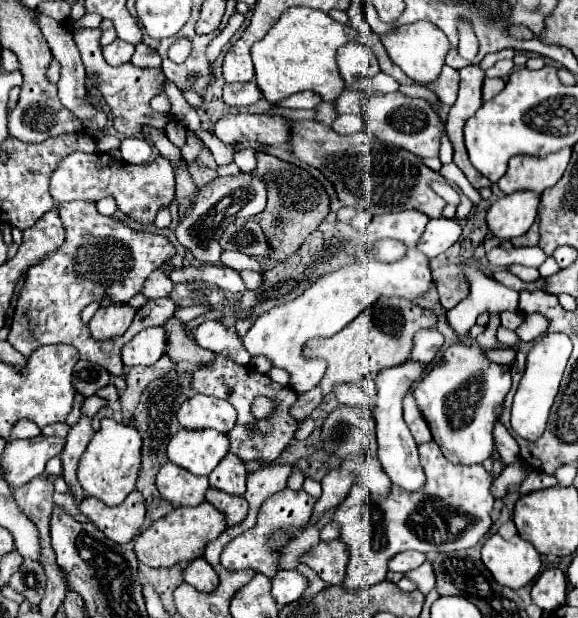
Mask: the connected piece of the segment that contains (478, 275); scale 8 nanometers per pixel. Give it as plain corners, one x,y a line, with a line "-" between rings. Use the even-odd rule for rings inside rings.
462,263
460,269
468,281
470,295
462,299
454,309
448,311
448,323
456,333
468,335
470,327
476,325
476,317
484,311
492,313
492,311
504,311
504,309
510,309
510,311
518,309
516,291
504,287
494,277
488,277
472,263

